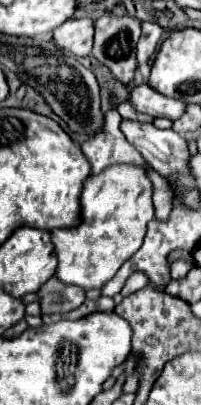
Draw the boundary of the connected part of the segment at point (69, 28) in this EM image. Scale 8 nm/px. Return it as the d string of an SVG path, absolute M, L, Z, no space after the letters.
M90 18L84 20L68 20L62 26L58 26L54 32L54 42L74 54L74 56L88 56L92 50L92 40L94 40L94 24Z

